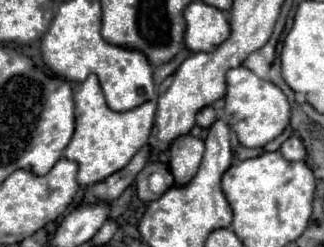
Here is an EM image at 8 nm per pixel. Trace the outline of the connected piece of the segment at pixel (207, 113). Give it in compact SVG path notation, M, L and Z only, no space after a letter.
M206 106L206 108L202 108L198 114L196 114L196 124L200 126L200 128L208 128L214 120L216 120L216 110L212 108L212 106Z

